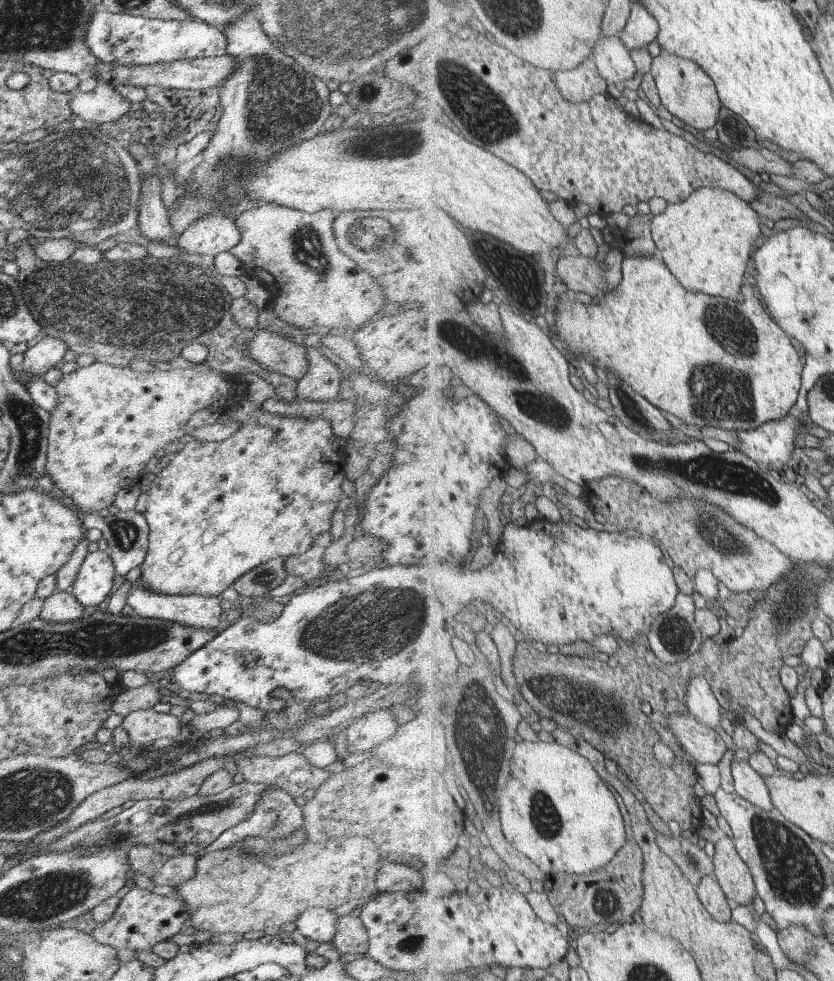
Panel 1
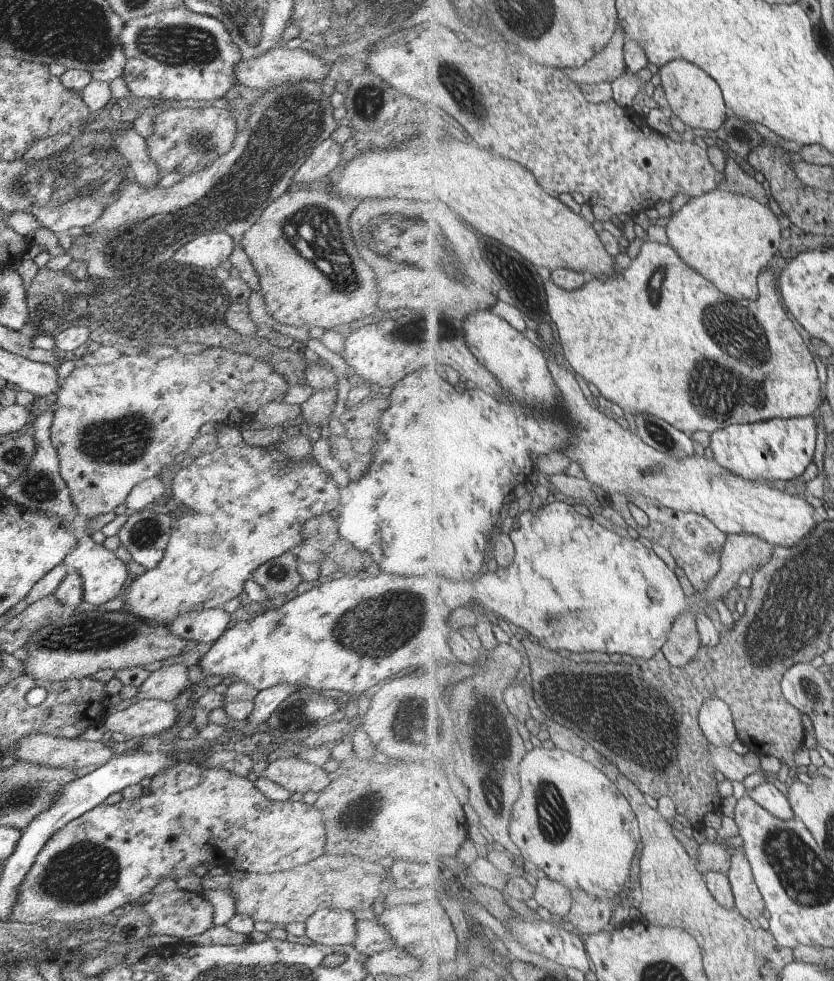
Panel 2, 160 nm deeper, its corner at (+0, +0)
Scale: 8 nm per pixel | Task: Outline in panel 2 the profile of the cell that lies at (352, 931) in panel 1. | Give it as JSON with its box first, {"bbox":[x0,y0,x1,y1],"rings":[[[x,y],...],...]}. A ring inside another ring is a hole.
{"bbox":[352,920,394,957],"rings":[[[357,920],[355,938],[352,945],[366,957],[394,946],[392,936],[387,932],[384,923],[377,920]]]}

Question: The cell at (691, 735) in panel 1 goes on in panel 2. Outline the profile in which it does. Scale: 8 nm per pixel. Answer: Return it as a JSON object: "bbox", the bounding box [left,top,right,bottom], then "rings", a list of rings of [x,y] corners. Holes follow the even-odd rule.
{"bbox":[709,744,758,782],"rings":[[[710,744],[709,758],[717,770],[719,770],[729,781],[738,780],[743,782],[749,774],[756,772],[758,768],[758,757],[754,752],[738,755],[729,747],[718,747]]]}

